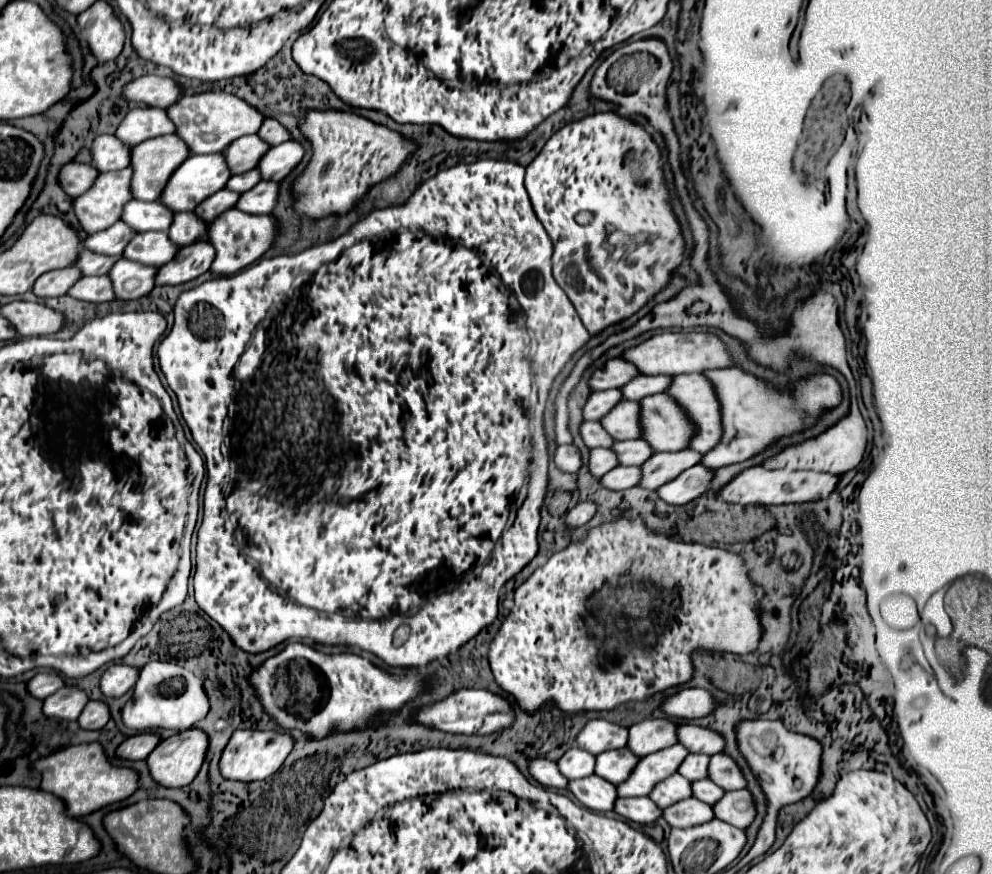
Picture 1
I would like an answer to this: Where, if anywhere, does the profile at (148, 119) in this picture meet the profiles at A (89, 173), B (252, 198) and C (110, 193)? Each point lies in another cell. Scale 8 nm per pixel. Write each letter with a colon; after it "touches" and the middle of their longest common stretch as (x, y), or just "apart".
A: apart
B: apart
C: apart

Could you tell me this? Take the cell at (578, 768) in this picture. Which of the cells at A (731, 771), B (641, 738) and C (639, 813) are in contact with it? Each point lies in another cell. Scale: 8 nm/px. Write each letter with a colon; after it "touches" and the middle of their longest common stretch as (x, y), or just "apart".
A: apart
B: apart
C: apart

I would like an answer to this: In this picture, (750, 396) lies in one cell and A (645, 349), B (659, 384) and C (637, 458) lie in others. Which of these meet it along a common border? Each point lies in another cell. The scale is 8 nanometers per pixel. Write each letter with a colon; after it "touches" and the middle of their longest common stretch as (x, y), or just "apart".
A: touches (716, 368)
B: apart
C: apart

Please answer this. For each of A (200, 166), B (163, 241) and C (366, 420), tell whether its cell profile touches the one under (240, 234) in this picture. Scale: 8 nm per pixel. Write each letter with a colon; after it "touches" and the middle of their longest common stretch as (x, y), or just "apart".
A: apart
B: apart
C: touches (239, 270)

